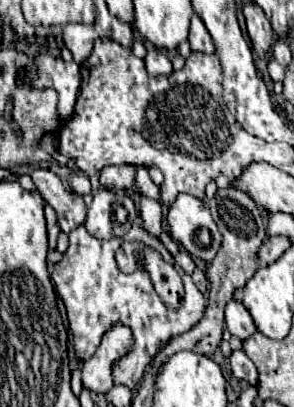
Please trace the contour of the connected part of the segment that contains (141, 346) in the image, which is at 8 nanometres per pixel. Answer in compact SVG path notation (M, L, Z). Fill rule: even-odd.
M141 217L135 219L133 229L125 237L115 237L109 241L95 239L85 229L85 225L75 227L69 233L69 249L65 251L63 259L53 267L51 279L53 279L58 296L63 299L65 304L67 317L69 317L69 329L73 333L73 345L75 345L75 353L77 353L79 361L87 361L95 353L95 347L99 347L99 339L103 337L103 331L107 331L111 327L111 323L117 323L117 321L127 323L133 329L135 345L133 345L131 353L125 355L115 365L115 383L127 385L133 391L137 389L139 381L143 379L145 367L151 363L151 359L157 355L157 351L165 347L165 343L171 339L171 335L177 335L179 331L189 331L195 323L199 323L199 319L203 317L203 311L205 311L205 297L195 287L191 275L187 275L175 263L175 259L171 257L171 253L165 249L165 245L159 239L155 239L153 235L149 235L143 229ZM125 241L141 243L141 245L155 249L169 265L175 267L175 271L181 275L183 285L185 285L185 299L183 299L183 305L179 307L179 311L171 311L161 303L161 299L157 297L157 293L153 289L149 275L143 269L139 269L131 275L125 275L119 271L115 253L121 247L121 243L125 243Z

